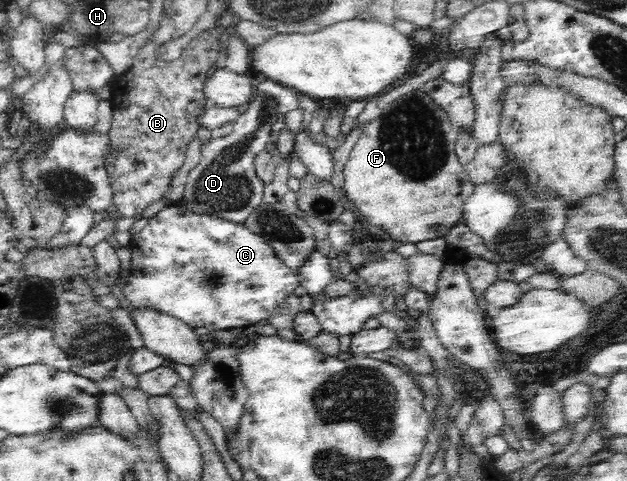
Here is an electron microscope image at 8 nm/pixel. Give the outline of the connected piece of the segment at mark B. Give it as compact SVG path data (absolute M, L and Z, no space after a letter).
M203 31L183 51L179 59L171 62L160 62L156 58L155 47L138 47L135 65L123 73L115 76L111 83L113 95L111 105L113 106L113 119L111 119L111 131L108 135L115 147L119 148L119 155L115 158L108 156L108 168L114 185L114 201L117 217L106 218L95 224L81 240L81 245L95 247L97 243L106 241L107 237L113 235L116 229L116 220L119 217L134 217L142 214L149 205L160 199L165 199L170 186L175 180L175 175L186 163L186 151L191 138L196 137L199 129L199 115L208 107L203 93L209 68L217 61L220 52L218 37L213 31Z

